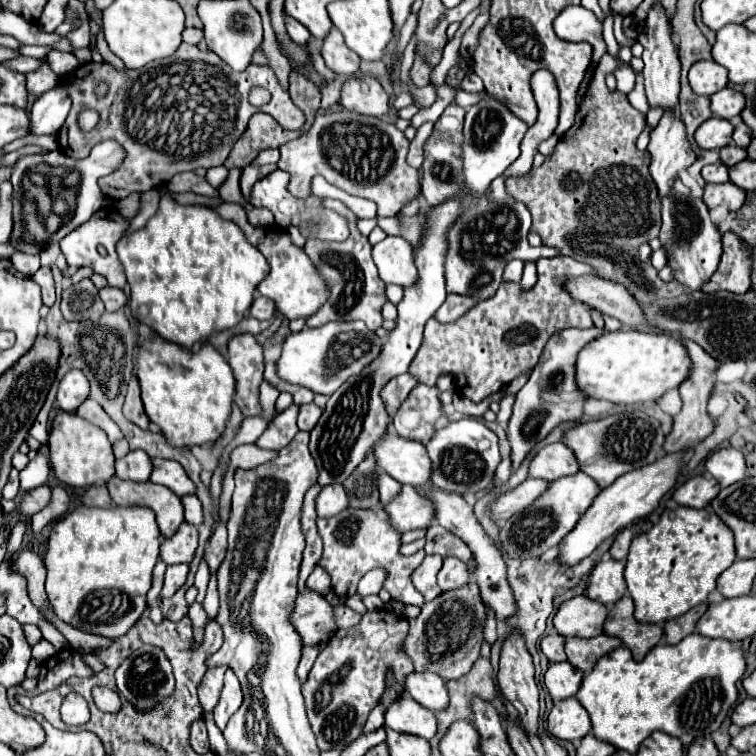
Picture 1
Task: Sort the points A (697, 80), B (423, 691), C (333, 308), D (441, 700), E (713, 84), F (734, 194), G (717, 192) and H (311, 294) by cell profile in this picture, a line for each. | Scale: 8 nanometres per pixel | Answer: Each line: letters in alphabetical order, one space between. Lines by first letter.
A E
B D
C
F G
H

